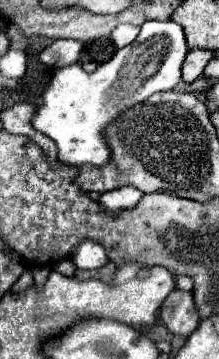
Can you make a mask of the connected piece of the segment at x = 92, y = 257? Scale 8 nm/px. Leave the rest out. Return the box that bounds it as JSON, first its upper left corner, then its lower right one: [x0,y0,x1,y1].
[71,240,109,270]

